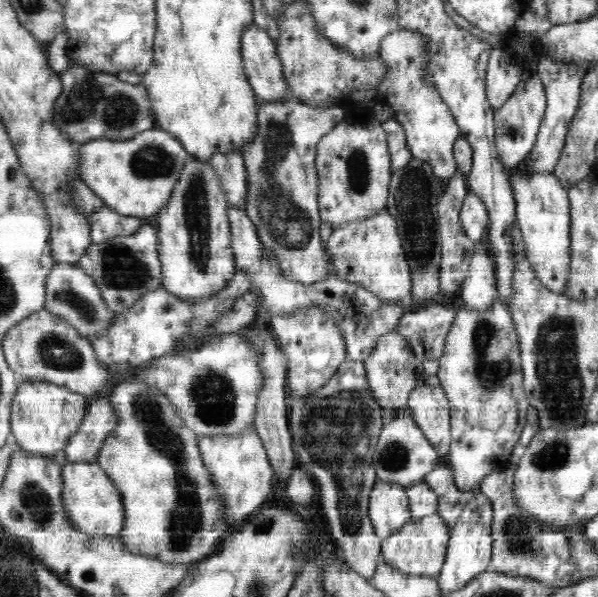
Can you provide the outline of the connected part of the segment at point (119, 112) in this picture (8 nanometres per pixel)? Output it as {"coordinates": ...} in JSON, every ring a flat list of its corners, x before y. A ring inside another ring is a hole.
{"coordinates":[[79,65,59,74,63,89,61,95,57,97,53,121,62,132,69,136,70,140,80,145,94,139,111,138,111,140,121,141,157,126,153,105,143,83,129,84,129,82,119,80,116,74,87,70]]}

